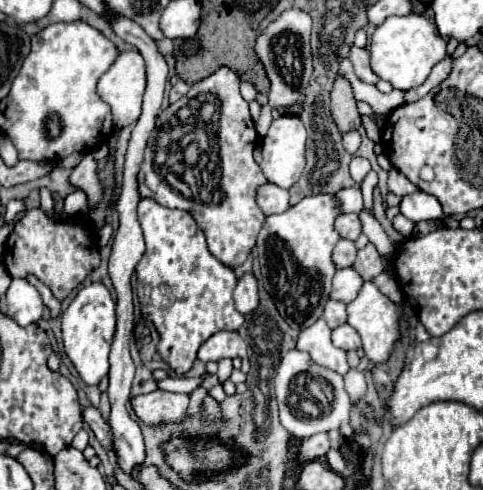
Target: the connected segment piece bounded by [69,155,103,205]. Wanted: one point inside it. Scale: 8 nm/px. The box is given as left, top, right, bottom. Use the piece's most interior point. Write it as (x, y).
(84, 176)

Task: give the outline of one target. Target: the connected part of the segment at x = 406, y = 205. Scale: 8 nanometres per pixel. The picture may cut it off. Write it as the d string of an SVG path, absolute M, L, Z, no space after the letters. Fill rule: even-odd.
M423 191L405 195L399 207L401 207L401 213L413 223L419 223L419 221L443 221L447 217L443 213L443 209L441 209L439 199L435 195L431 195L431 193L423 193Z

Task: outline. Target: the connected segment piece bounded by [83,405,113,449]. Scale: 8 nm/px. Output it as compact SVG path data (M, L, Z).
M85 407L83 409L83 421L95 431L95 435L97 435L97 439L105 445L105 447L113 447L113 439L109 437L109 425L107 425L107 421L101 417L101 413L95 409L95 407Z

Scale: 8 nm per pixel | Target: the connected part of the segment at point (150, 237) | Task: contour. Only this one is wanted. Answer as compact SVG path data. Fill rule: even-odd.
M141 199L137 217L145 237L145 253L135 267L141 315L149 319L159 333L157 353L161 359L177 375L185 375L191 371L199 347L213 333L223 329L237 331L241 327L243 315L233 303L237 277L231 267L209 253L205 235L191 213Z

